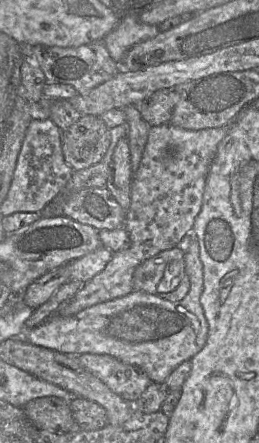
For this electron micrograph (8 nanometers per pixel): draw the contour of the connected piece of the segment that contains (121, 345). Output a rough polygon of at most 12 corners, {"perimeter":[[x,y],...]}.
{"perimeter":[[198,239],[179,302],[134,290],[27,329],[31,344],[110,355],[166,382],[202,350]]}

